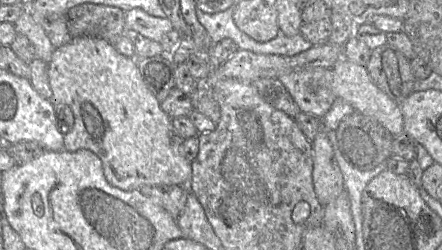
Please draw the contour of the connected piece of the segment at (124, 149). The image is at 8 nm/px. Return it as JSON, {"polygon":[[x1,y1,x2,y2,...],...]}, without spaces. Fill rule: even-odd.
{"polygon":[[78,37,55,48,48,63,48,77,55,111,58,105,68,105,74,115,74,125,69,129,56,114,58,128,63,134,64,150,74,152,88,149,95,153,102,161,106,180,121,190,140,190,142,186,148,185,189,187,191,161,180,152,184,139,177,134,171,117,163,111,160,102,146,86,134,58,124,56,104,39]]}

